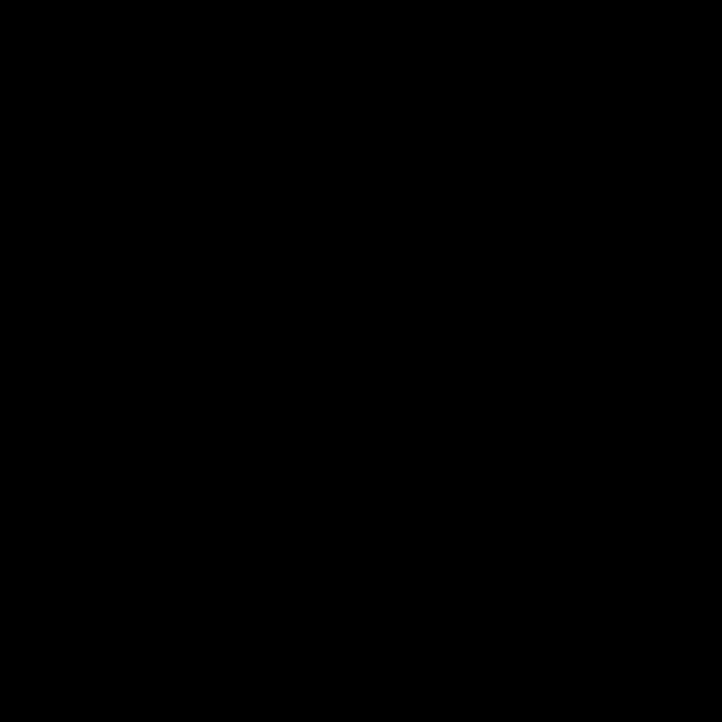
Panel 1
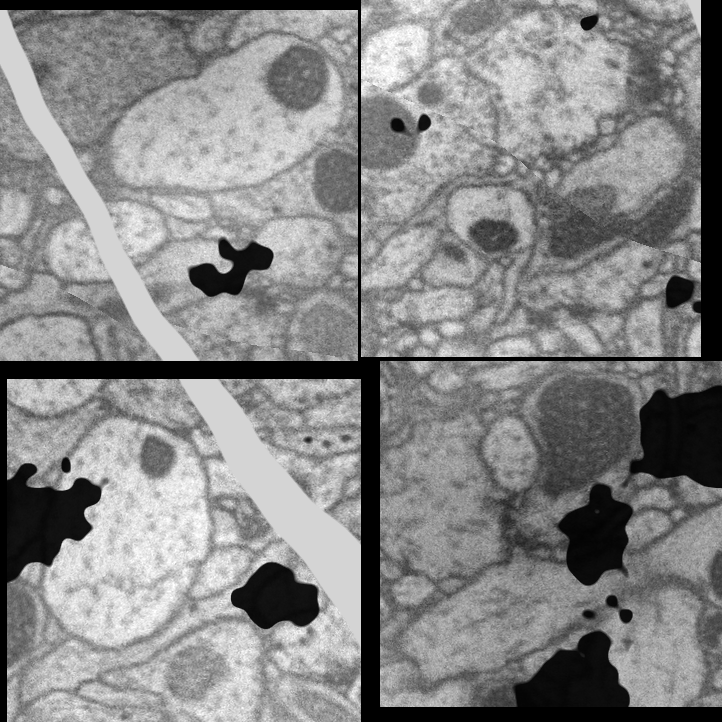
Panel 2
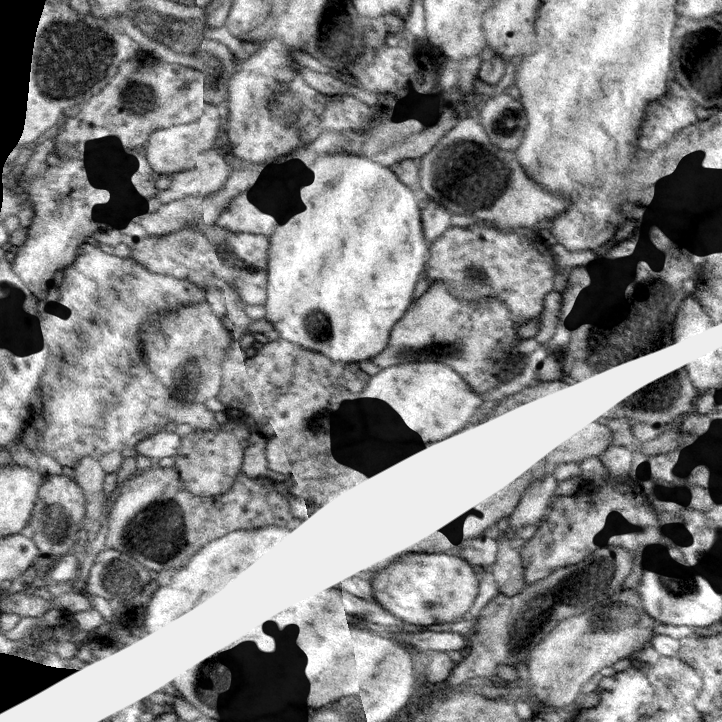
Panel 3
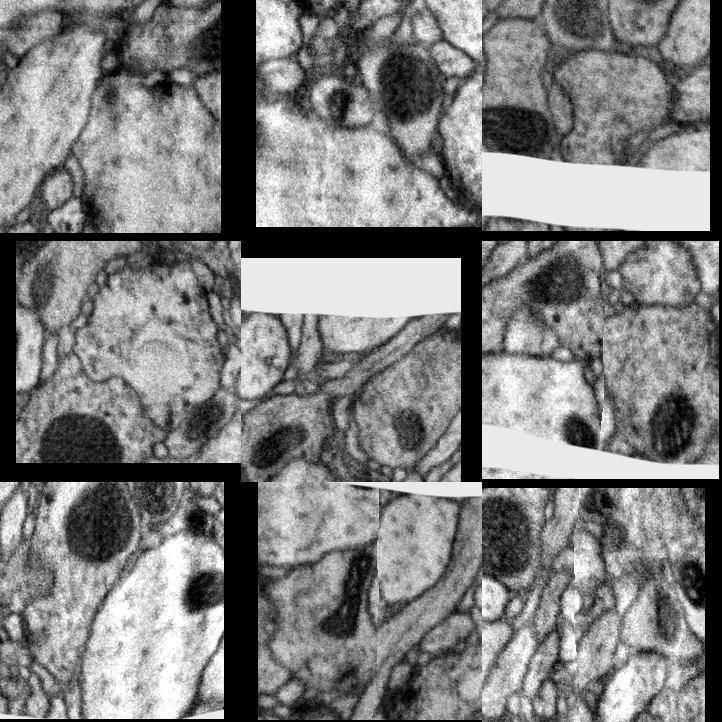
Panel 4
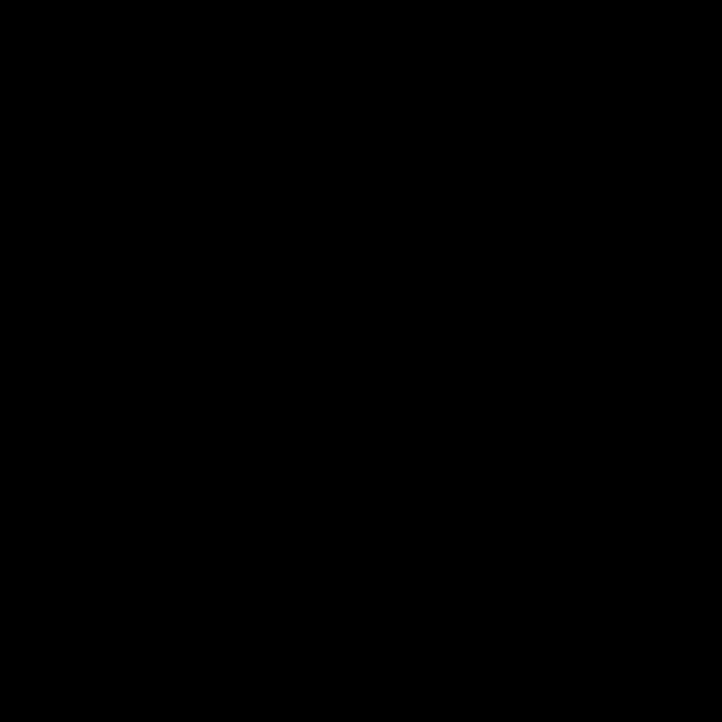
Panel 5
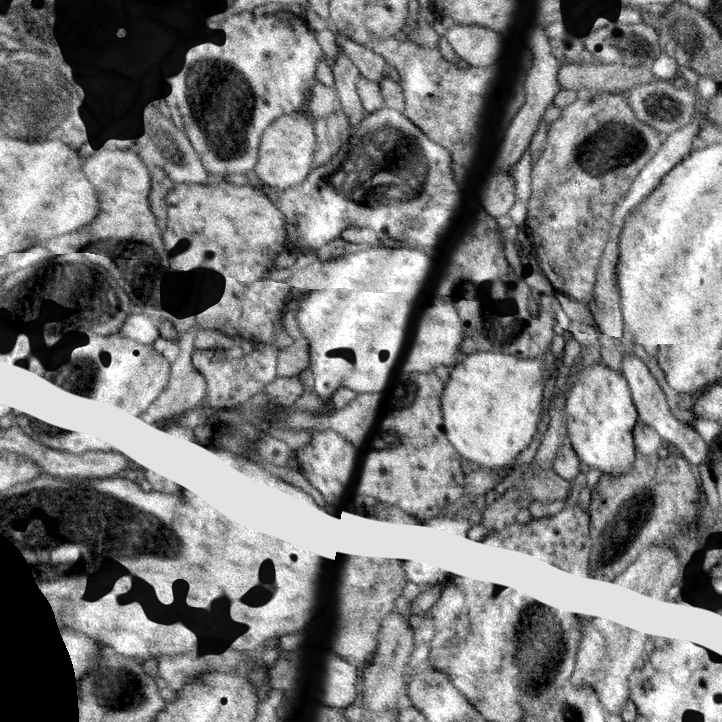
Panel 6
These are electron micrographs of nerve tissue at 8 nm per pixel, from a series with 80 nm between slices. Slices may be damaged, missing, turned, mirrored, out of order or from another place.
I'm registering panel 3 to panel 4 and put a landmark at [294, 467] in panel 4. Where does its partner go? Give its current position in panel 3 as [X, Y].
[546, 653]

